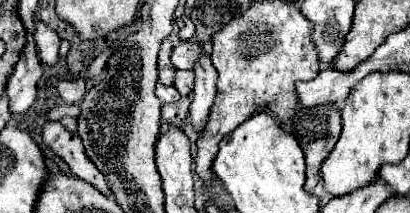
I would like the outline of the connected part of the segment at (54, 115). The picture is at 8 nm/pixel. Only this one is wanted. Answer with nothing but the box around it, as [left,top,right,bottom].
[47,103,80,121]

